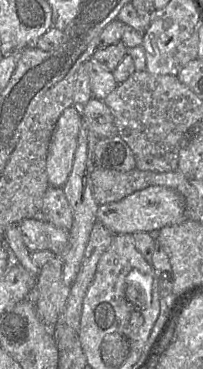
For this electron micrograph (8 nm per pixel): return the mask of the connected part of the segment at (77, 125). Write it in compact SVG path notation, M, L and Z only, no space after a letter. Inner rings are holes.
M67 107L55 124L46 160L50 186L63 187L72 170L78 136L83 125L80 107Z

